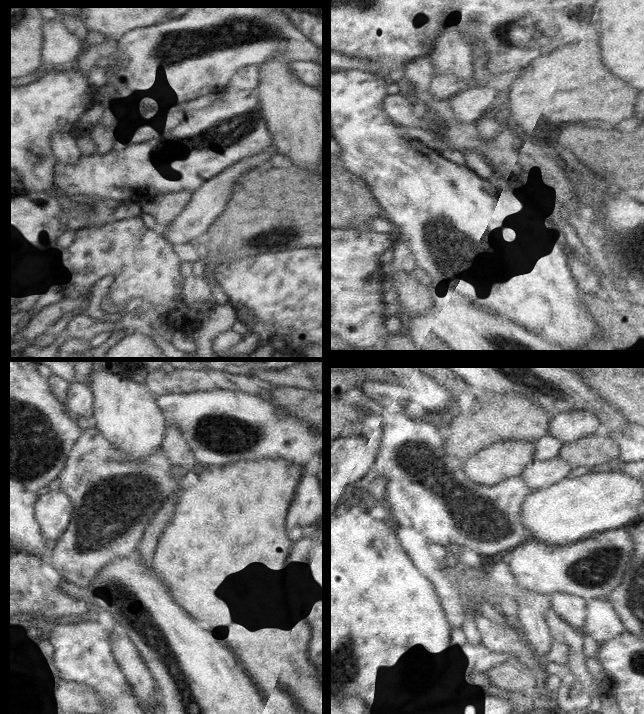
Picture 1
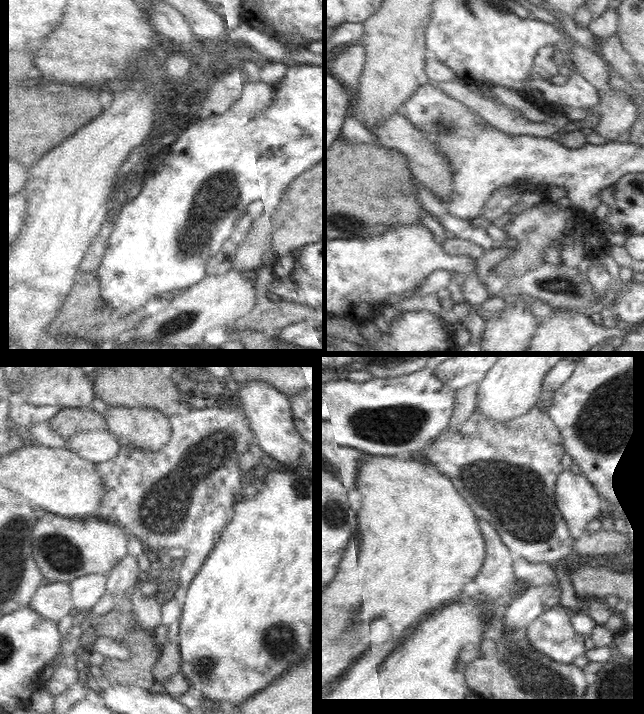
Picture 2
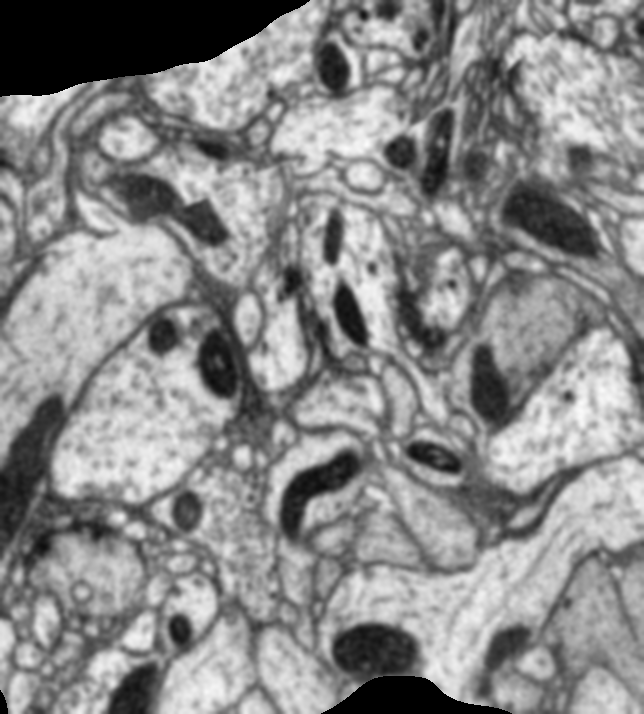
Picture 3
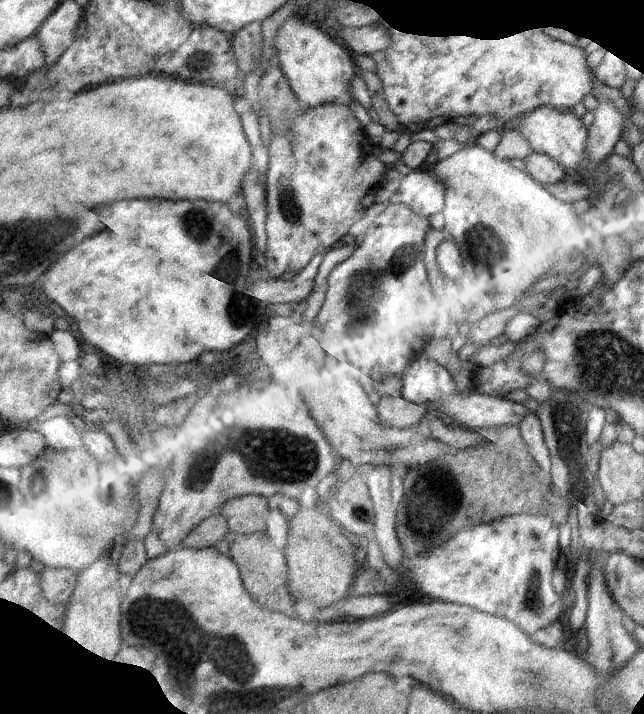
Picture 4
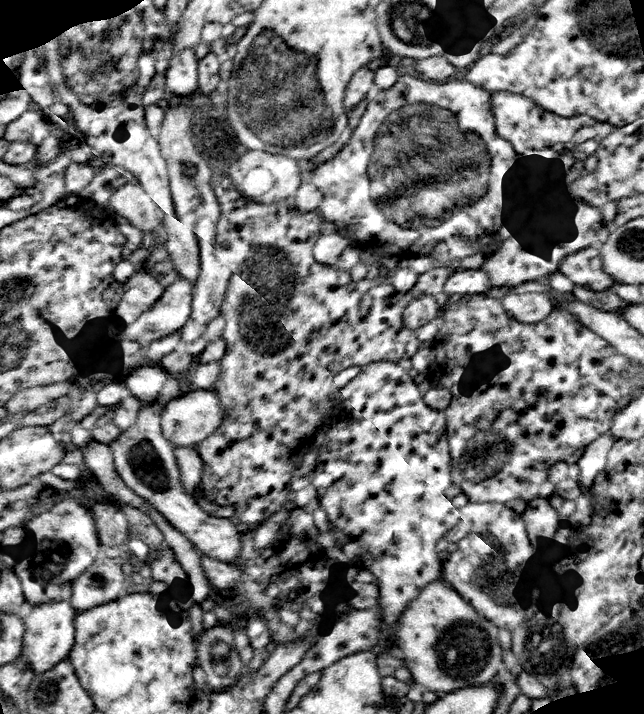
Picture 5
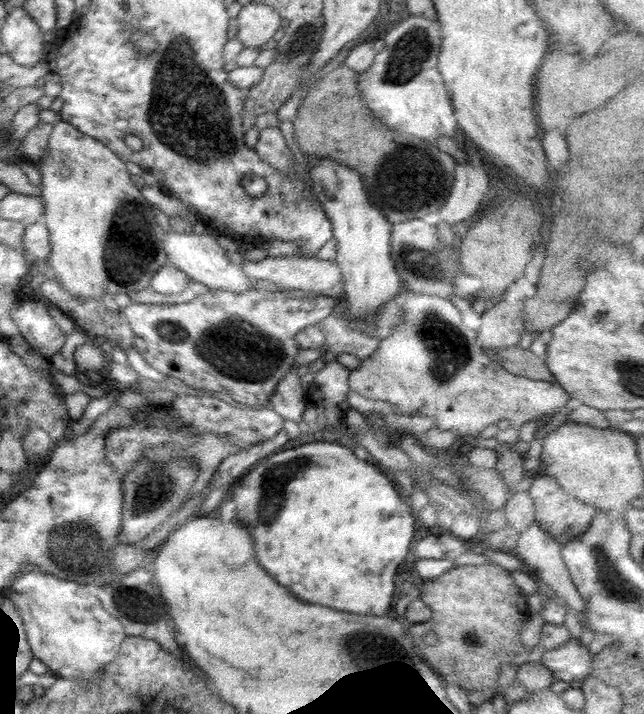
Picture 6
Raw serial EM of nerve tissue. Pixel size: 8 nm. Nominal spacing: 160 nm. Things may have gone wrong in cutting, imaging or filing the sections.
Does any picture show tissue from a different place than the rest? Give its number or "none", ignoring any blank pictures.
5

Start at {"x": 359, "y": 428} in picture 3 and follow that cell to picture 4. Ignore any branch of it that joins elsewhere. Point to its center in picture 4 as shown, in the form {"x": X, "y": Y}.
{"x": 341, "y": 407}

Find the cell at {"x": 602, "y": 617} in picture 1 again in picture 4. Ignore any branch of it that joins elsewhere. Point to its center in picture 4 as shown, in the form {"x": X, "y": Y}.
{"x": 21, "y": 445}

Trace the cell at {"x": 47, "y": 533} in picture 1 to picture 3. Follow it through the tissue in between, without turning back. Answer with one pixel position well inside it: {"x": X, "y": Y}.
{"x": 126, "y": 138}

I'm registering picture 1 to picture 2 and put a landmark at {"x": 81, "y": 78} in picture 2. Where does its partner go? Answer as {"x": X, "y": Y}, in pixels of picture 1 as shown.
{"x": 589, "y": 110}

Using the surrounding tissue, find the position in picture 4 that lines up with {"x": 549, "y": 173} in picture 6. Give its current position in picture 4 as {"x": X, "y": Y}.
{"x": 373, "y": 662}

